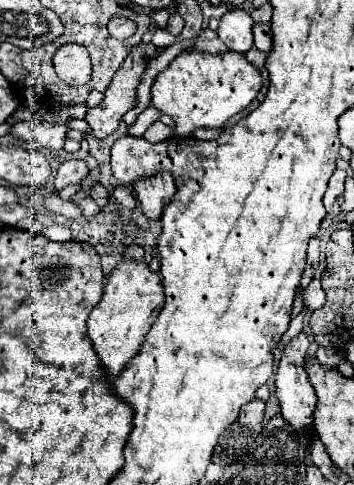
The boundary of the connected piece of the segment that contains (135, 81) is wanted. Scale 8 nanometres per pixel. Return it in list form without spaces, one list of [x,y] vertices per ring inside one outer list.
[[[149,42],[149,44],[137,44],[137,46],[131,48],[129,56],[125,58],[125,62],[121,64],[121,68],[119,68],[117,74],[113,76],[113,84],[109,86],[109,92],[105,92],[103,102],[101,102],[99,106],[91,108],[91,110],[85,114],[85,120],[87,120],[87,124],[91,126],[91,132],[95,134],[95,138],[107,138],[111,132],[115,132],[117,126],[119,126],[119,122],[121,122],[121,118],[123,118],[131,108],[137,106],[137,86],[139,86],[141,76],[143,76],[143,72],[145,72],[147,60],[149,60],[151,56],[155,56],[155,54],[157,54],[157,46],[151,44],[151,42]]]

